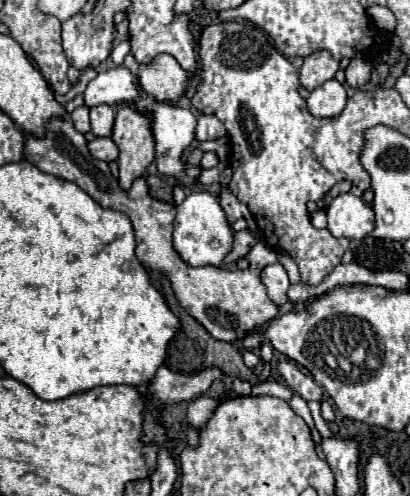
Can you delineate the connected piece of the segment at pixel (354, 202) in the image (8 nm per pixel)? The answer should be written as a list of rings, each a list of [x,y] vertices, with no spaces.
[[[347,192],[339,194],[327,208],[329,226],[327,230],[335,238],[361,240],[375,228],[373,208],[367,206],[359,196]]]

